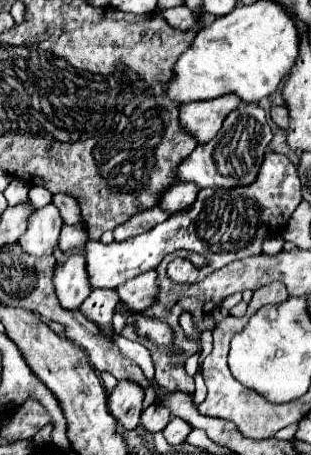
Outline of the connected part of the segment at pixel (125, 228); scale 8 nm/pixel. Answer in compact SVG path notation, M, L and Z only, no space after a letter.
M152 207L152 209L146 209L142 213L136 213L126 223L122 223L122 225L118 225L114 229L114 239L116 241L124 241L128 237L134 237L138 233L144 233L144 231L152 229L154 225L164 222L166 217L170 217L170 215L162 213L162 209L158 209L158 207Z

